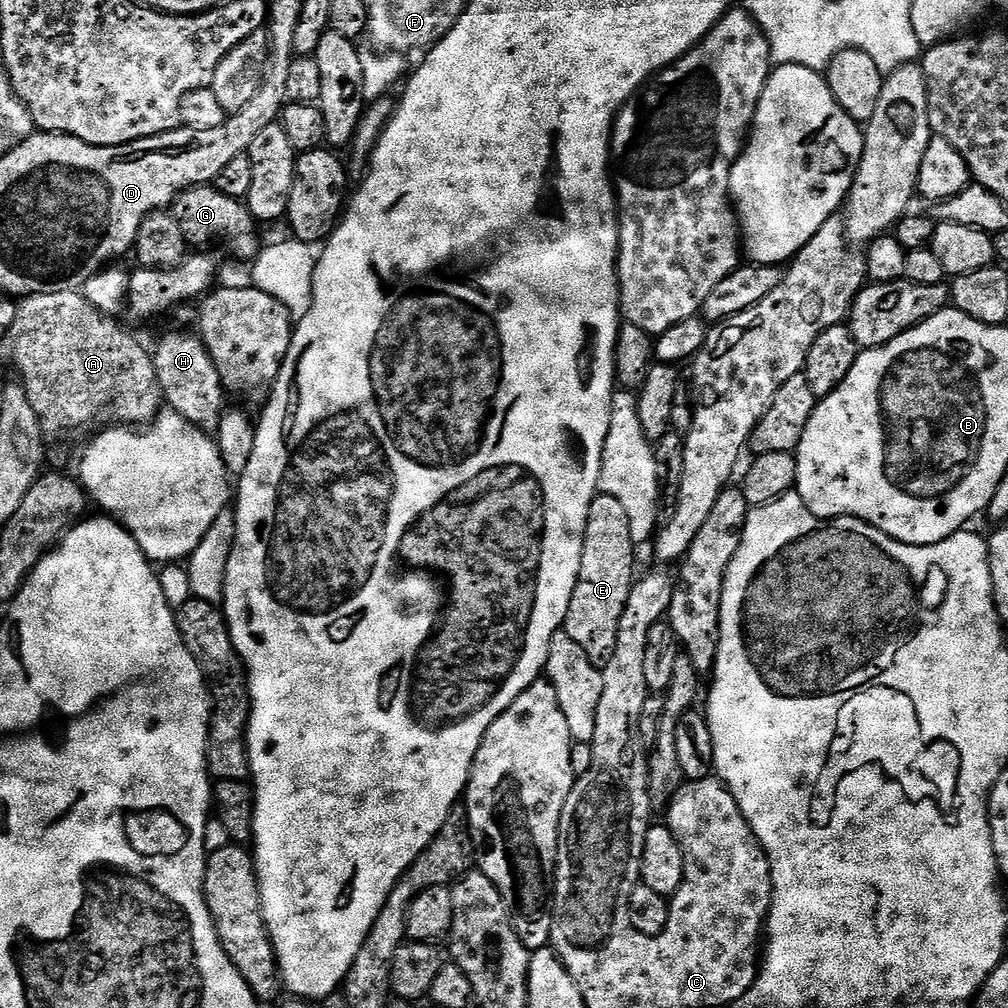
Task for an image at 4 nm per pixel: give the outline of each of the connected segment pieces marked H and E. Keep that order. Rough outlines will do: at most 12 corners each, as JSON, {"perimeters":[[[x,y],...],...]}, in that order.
{"perimeters":[[[195,331],[154,348],[163,403],[216,434],[226,389]],[[590,502],[562,630],[598,666],[638,576],[626,509]]]}

